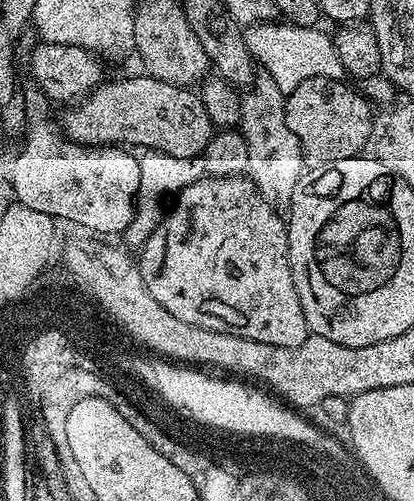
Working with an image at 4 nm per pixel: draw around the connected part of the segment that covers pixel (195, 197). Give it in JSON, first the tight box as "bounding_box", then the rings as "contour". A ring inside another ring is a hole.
{"bounding_box":[137,175,308,347],"contour":[[[209,175],[184,187],[173,198],[172,204],[165,210],[165,214],[155,230],[140,246],[142,257],[137,258],[138,270],[148,287],[152,291],[152,299],[164,307],[164,311],[172,311],[176,319],[184,319],[184,323],[192,323],[200,327],[208,327],[212,331],[224,331],[232,335],[240,335],[244,339],[256,339],[258,343],[272,343],[276,347],[300,347],[308,335],[304,311],[300,307],[300,299],[296,295],[296,287],[290,270],[290,256],[288,255],[288,235],[286,234],[287,222],[277,208],[271,205],[260,195],[249,176],[241,177],[211,177]]]}

